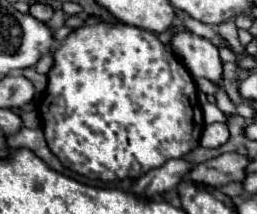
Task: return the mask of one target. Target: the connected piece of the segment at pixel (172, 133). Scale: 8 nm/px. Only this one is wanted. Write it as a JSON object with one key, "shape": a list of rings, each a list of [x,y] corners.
{"shape":[[[90,17],[86,27],[76,29],[64,45],[56,49],[54,67],[48,77],[46,95],[38,107],[48,147],[64,167],[88,179],[138,179],[142,171],[162,167],[168,159],[184,157],[200,141],[204,115],[198,103],[194,79],[150,31],[132,25],[108,25]]]}

